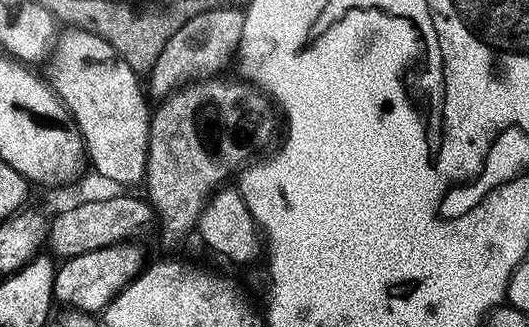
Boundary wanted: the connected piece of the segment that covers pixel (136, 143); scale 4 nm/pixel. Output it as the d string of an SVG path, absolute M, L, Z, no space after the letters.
M68 28L59 33L58 43L54 49L55 60L57 68L52 72L51 87L72 115L72 120L80 129L80 135L84 137L86 156L91 167L93 164L98 175L105 176L116 184L140 184L145 179L147 170L150 119L150 104L148 108L147 102L144 101L146 92L142 87L141 77L117 55L110 42L94 32L87 32L81 28Z

